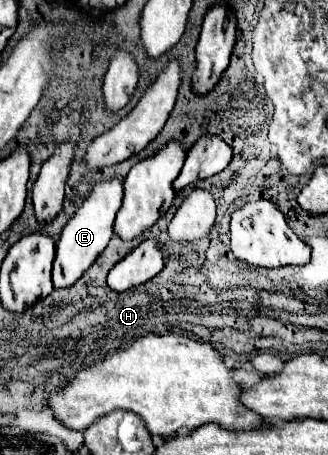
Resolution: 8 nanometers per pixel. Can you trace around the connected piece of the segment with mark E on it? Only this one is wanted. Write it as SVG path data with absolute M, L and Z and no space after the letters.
M113 175L111 179L97 181L87 197L81 201L81 205L75 209L75 213L69 217L67 225L61 231L59 243L57 243L57 257L53 263L53 285L55 287L69 287L73 285L97 259L97 255L105 249L105 245L113 237L113 221L115 213L121 207L123 199L123 179L119 175Z

